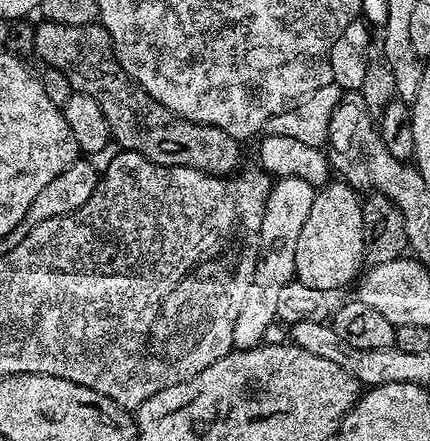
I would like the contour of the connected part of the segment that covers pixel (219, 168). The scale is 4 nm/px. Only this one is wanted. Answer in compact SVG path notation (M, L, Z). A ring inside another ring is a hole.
M39 20L34 25L34 52L41 64L56 67L68 79L73 92L96 99L100 111L104 111L104 119L108 119L113 144L119 150L139 153L157 165L195 169L209 177L225 177L239 168L239 141L215 125L201 125L177 117L168 107L149 97L120 67L112 39L101 23L72 27Z

